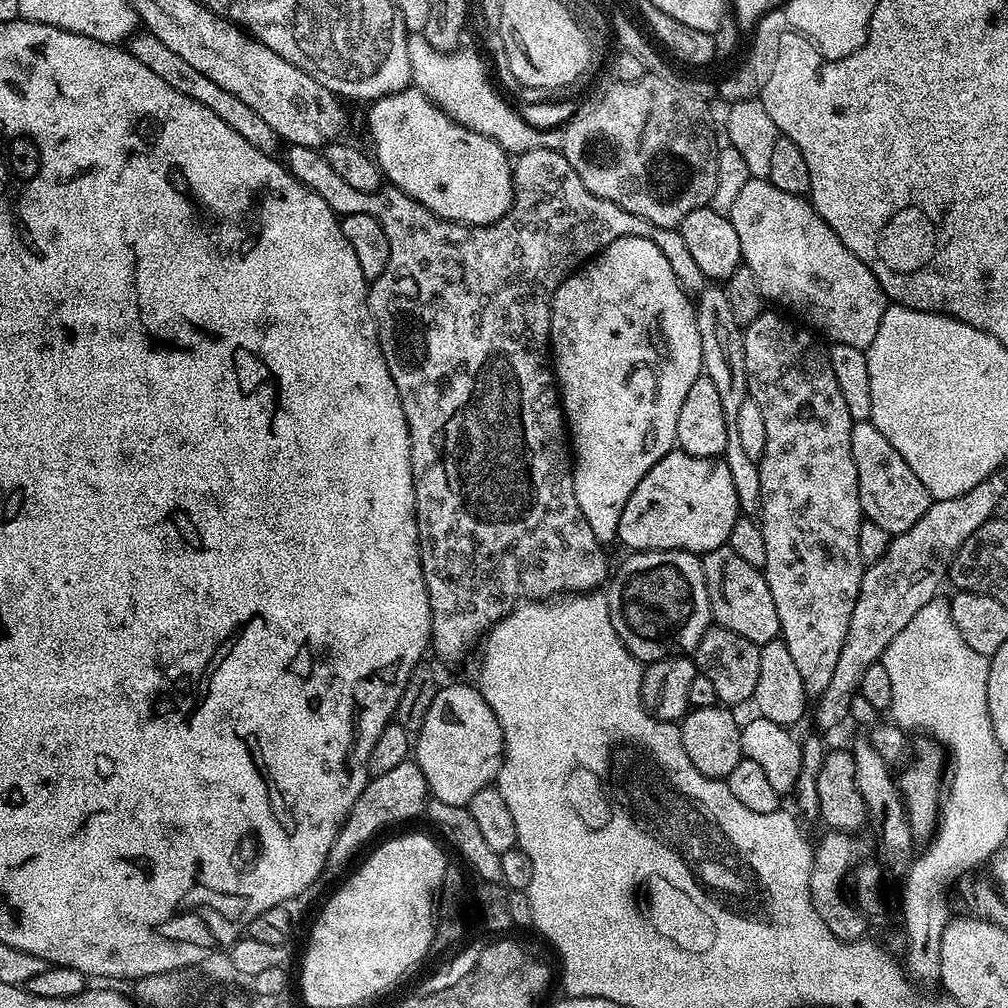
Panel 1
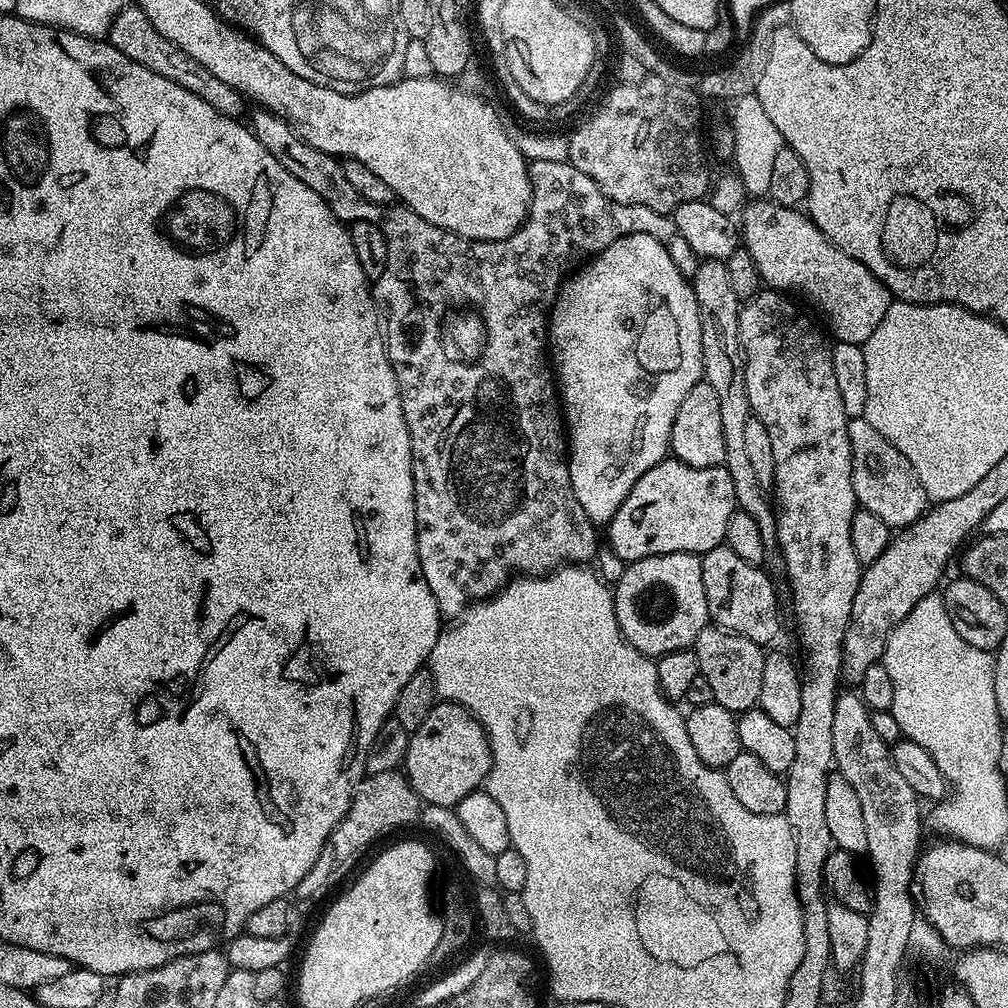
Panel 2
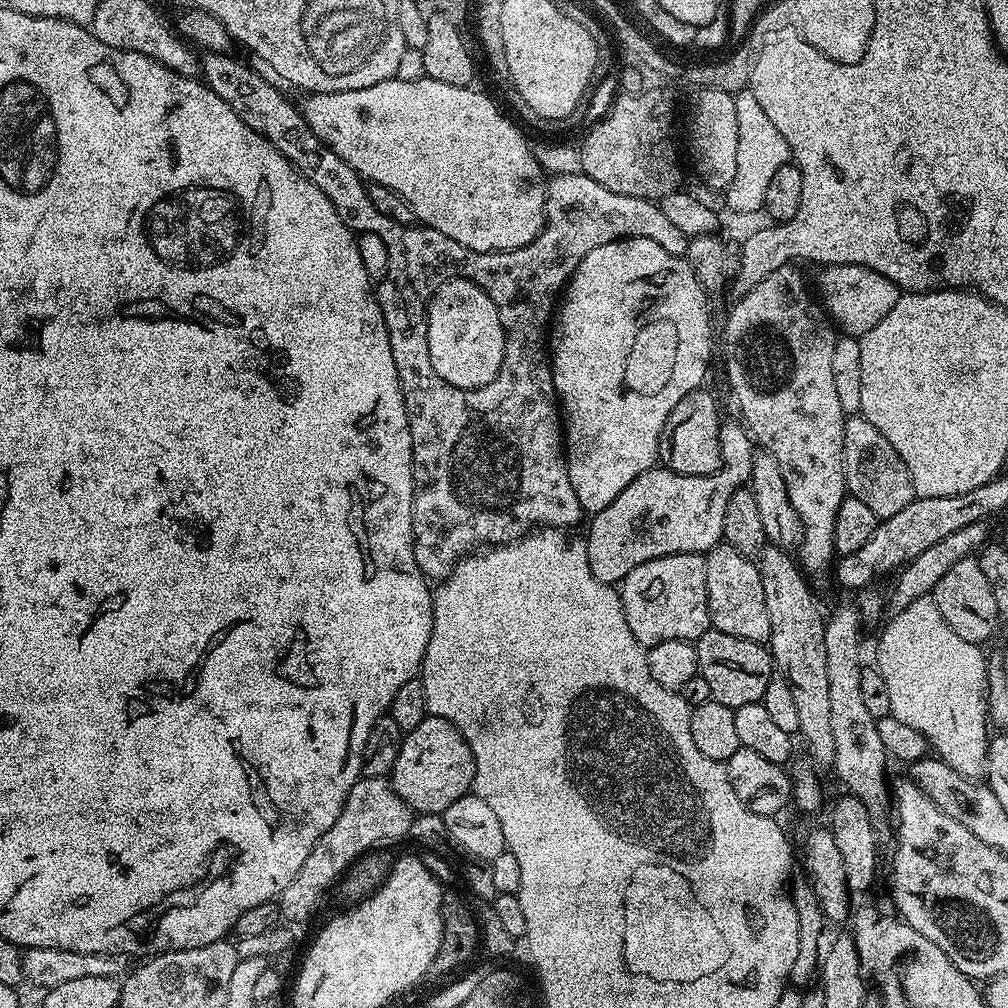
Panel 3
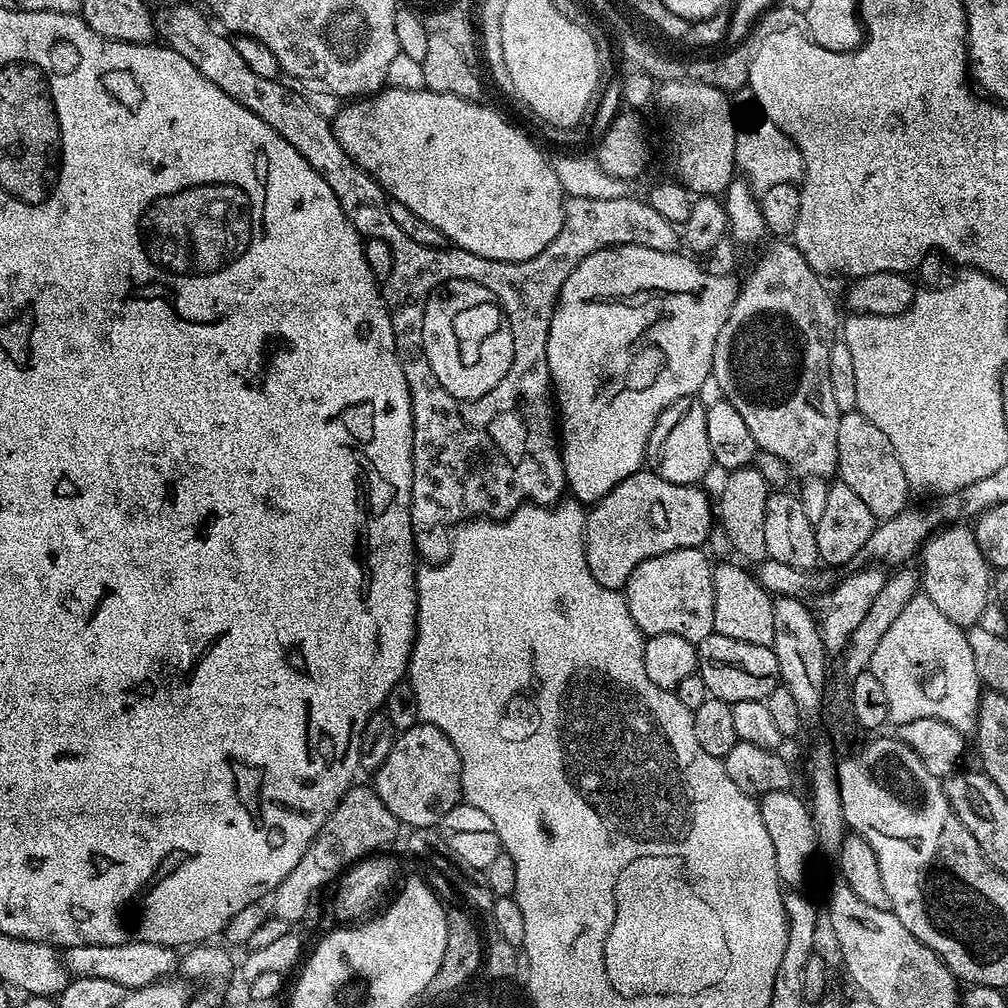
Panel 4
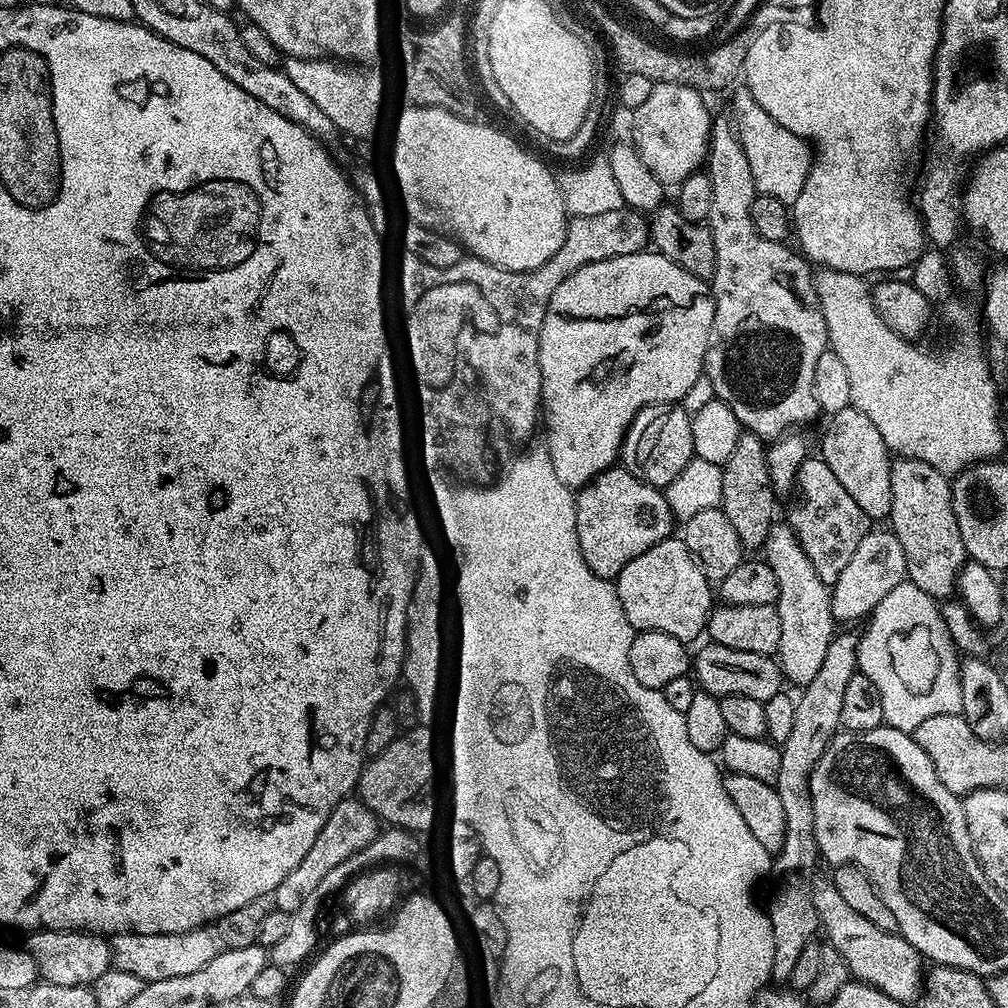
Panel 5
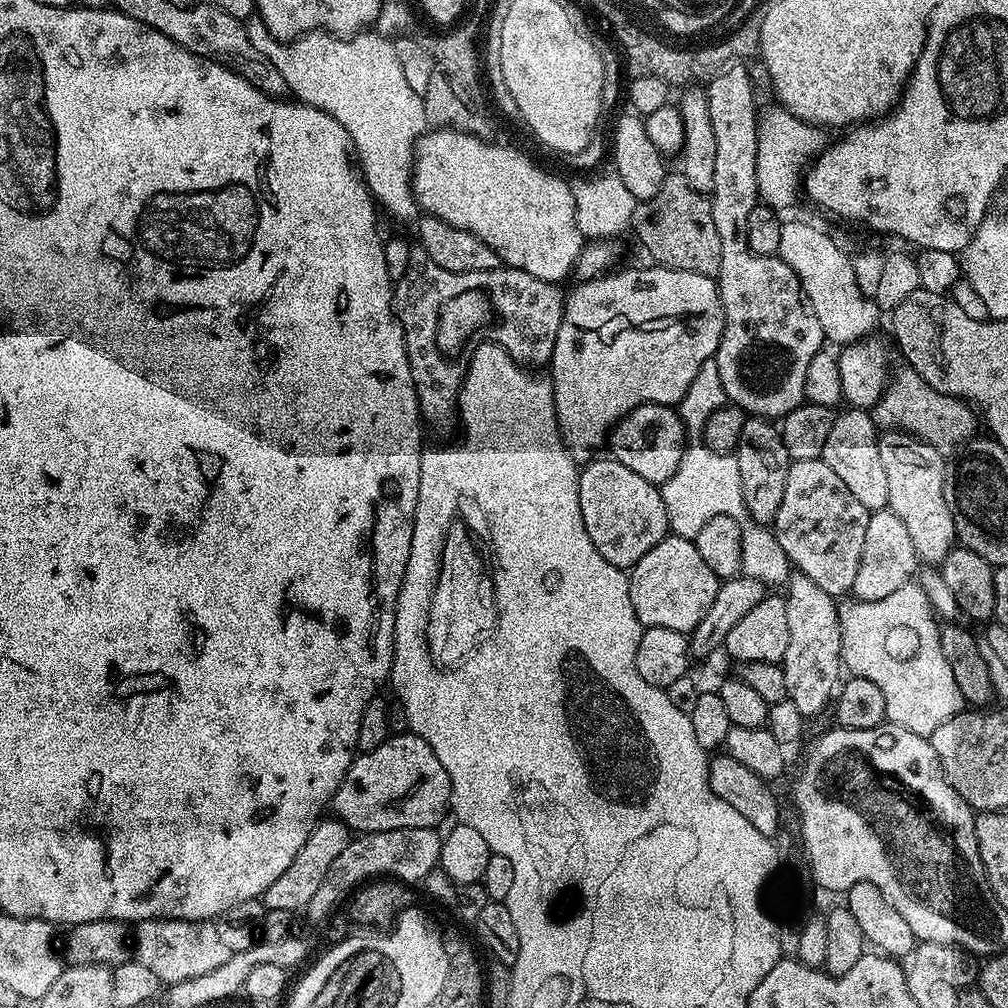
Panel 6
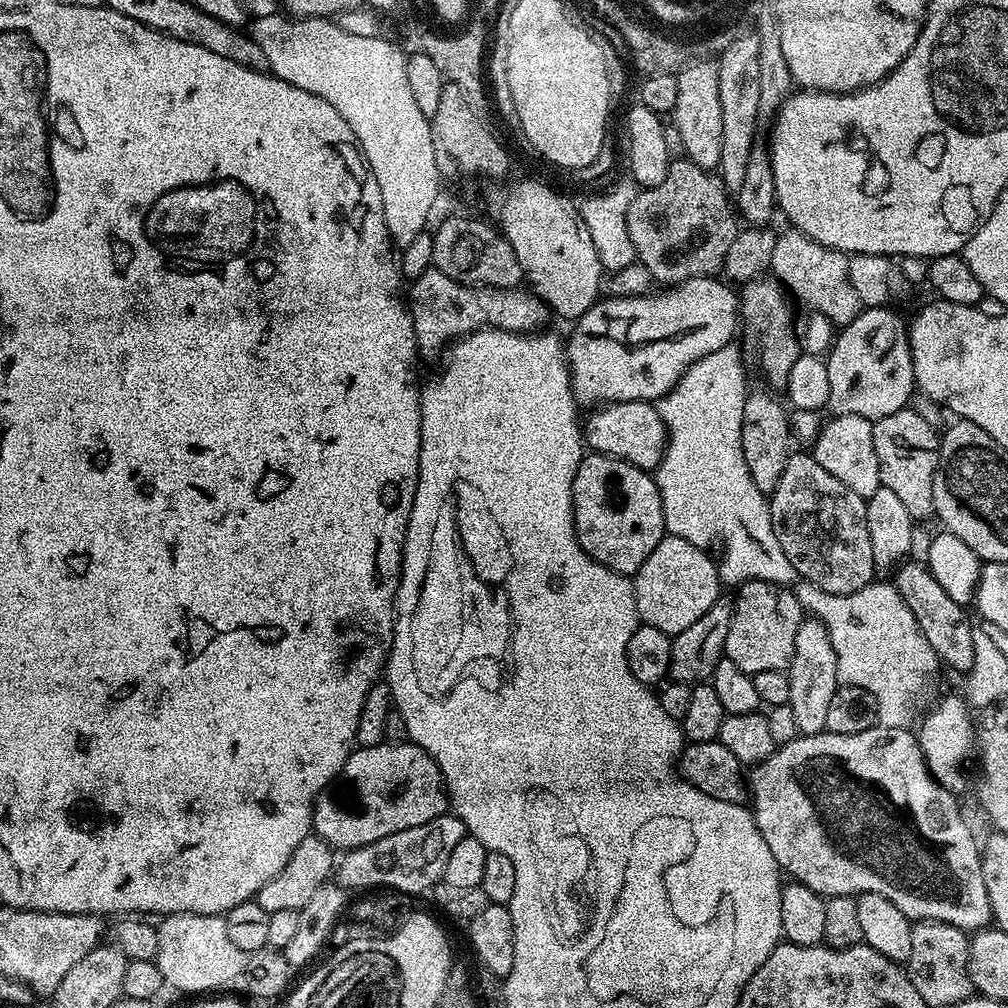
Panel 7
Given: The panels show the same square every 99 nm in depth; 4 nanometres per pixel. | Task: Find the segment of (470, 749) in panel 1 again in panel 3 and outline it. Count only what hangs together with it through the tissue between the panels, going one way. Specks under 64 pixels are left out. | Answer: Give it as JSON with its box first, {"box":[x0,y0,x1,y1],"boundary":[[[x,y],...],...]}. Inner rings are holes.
{"box":[390,715,476,814],"boundary":[[[427,715],[414,730],[404,733],[404,741],[398,750],[398,758],[390,773],[392,789],[403,798],[413,813],[442,814],[458,798],[469,795],[472,780],[476,777],[476,759],[460,731],[446,718]]]}

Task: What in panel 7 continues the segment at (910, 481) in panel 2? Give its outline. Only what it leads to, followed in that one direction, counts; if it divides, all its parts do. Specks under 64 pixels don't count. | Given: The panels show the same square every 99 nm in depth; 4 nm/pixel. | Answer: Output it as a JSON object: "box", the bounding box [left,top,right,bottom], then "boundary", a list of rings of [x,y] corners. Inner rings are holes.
{"box":[810,414,882,497],"boundary":[[[854,414],[833,416],[823,421],[823,427],[810,448],[810,455],[822,466],[822,470],[834,474],[842,486],[850,486],[854,494],[869,497],[882,486],[878,470],[878,454],[874,454],[873,421]]]}

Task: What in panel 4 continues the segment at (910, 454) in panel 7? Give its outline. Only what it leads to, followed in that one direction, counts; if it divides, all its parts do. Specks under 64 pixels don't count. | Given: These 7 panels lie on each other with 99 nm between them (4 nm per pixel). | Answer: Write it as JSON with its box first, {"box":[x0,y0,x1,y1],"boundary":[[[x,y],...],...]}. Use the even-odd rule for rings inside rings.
{"box":[918,522,990,630],"boundary":[[[952,522],[941,527],[925,540],[918,553],[923,595],[928,596],[950,622],[965,630],[975,628],[983,621],[980,619],[988,608],[988,600],[990,604],[990,565],[978,546],[975,531],[966,525]]]}

